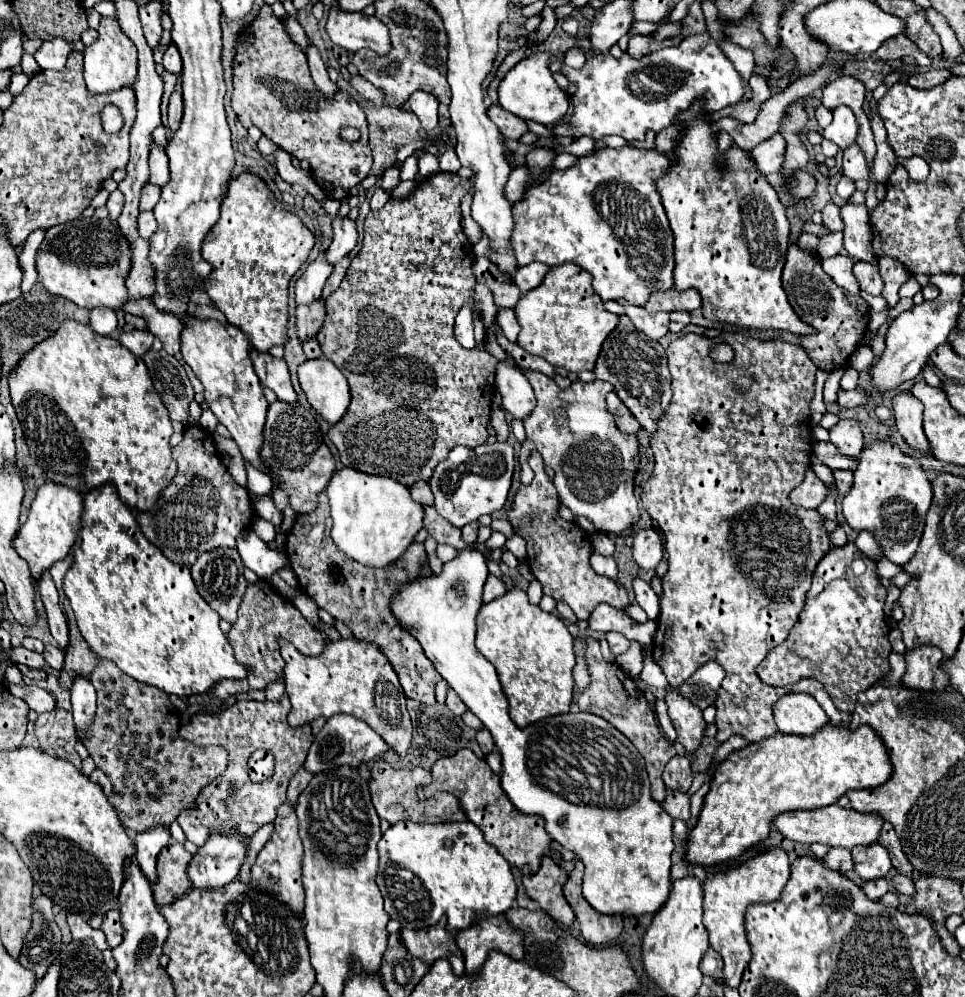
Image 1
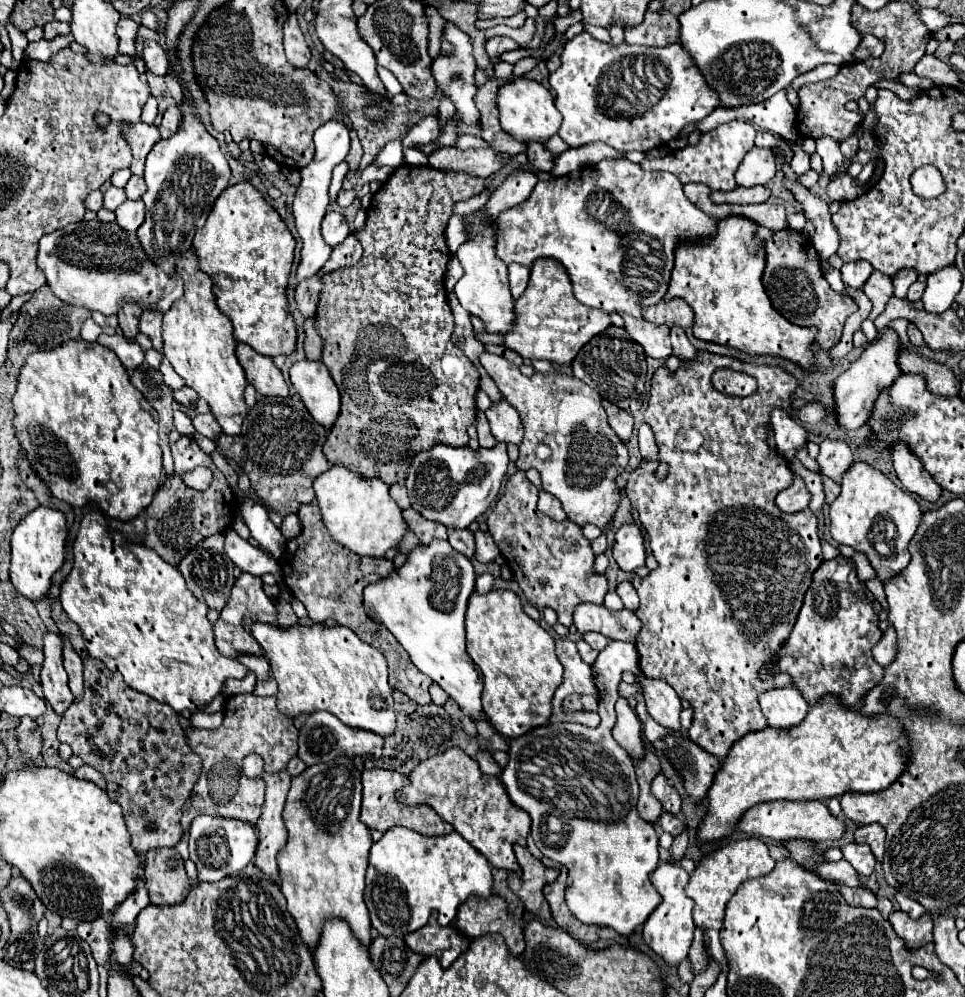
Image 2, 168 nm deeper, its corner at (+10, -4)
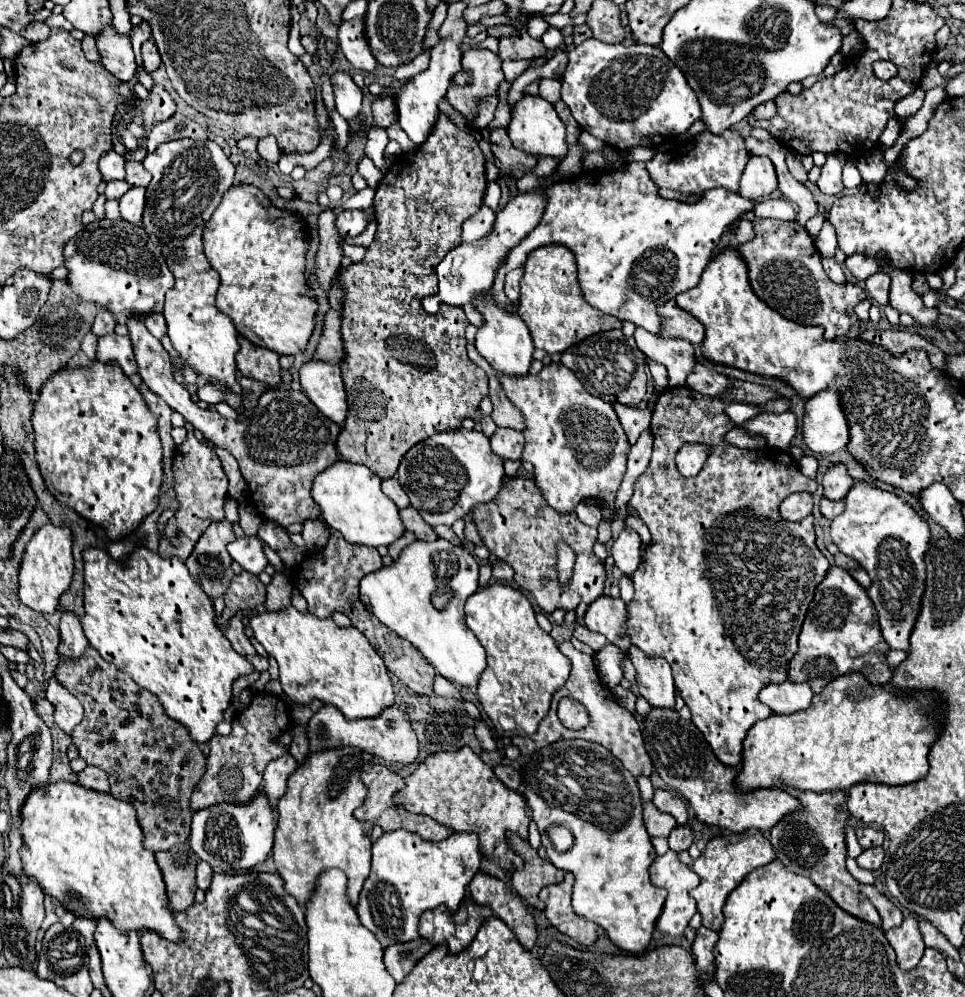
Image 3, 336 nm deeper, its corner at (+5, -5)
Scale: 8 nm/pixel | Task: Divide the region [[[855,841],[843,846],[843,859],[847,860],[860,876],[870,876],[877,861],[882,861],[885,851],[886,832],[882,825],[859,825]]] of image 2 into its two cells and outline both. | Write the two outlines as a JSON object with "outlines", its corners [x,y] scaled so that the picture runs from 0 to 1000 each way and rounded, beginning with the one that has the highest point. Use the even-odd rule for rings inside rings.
{"outlines":[[[[897,826],[890,827],[885,837],[886,845],[902,849],[908,864],[914,864],[917,854],[918,835],[914,827]]],[[[886,844],[873,851],[874,862],[878,863],[891,879],[902,879],[907,873],[909,864],[906,856],[898,847],[889,847]]]]}

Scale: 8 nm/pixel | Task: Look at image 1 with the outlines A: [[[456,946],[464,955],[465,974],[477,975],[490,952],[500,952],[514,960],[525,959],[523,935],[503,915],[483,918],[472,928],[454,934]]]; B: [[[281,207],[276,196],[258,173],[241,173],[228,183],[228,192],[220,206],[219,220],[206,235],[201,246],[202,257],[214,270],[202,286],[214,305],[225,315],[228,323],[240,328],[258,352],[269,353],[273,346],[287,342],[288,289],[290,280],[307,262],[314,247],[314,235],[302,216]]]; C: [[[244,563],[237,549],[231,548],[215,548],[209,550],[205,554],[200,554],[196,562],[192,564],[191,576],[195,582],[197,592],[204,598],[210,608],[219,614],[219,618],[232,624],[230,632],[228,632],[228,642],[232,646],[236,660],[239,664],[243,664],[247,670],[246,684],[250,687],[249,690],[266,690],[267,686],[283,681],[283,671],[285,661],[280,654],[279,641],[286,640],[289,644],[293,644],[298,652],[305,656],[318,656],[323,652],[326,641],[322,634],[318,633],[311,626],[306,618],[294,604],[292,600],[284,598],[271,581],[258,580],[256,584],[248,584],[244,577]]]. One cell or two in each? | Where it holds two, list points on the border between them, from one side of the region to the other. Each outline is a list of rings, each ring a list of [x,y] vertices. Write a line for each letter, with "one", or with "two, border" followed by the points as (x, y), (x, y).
A: one
B: one
C: two, border (249, 585), (245, 588), (241, 597), (237, 607), (237, 617), (233, 624)

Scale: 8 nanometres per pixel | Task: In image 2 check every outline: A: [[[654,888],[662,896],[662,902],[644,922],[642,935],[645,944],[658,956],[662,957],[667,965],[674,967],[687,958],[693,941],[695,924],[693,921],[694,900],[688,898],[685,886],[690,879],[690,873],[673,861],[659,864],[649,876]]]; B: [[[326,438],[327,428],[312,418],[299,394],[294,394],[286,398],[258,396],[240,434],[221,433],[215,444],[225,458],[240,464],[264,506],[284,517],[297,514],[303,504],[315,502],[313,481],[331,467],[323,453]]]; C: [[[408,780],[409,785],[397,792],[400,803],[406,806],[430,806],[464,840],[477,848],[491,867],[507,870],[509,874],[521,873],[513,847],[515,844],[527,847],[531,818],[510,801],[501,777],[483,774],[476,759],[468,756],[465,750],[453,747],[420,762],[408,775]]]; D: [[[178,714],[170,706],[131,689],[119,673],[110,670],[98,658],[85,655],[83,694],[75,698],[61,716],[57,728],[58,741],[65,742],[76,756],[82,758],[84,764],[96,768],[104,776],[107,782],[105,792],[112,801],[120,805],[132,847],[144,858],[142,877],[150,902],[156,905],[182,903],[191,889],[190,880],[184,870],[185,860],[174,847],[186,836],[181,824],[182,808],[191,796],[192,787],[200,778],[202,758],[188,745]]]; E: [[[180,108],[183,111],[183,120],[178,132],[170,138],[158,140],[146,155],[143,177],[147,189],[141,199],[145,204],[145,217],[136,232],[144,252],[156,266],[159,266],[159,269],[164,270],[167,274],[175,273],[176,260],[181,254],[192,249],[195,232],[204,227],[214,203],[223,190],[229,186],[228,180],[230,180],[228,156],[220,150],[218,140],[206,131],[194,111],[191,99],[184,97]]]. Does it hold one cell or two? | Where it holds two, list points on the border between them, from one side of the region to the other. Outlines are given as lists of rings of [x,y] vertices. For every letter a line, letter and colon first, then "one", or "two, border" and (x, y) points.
A: one
B: one
C: one
D: two, border (173, 847), (150, 849), (144, 857)
E: one

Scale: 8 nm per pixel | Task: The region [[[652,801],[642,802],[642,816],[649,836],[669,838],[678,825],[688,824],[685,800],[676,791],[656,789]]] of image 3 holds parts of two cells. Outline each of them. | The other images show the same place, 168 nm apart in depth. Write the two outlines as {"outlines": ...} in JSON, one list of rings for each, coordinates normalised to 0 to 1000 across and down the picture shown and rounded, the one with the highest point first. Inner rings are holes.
{"outlines":[[[[680,791],[676,803],[681,811],[696,818],[703,827],[713,826],[713,816],[710,802],[701,793]]],[[[677,803],[665,804],[665,818],[673,839],[693,841],[695,834],[702,828],[695,817],[681,811]]]]}

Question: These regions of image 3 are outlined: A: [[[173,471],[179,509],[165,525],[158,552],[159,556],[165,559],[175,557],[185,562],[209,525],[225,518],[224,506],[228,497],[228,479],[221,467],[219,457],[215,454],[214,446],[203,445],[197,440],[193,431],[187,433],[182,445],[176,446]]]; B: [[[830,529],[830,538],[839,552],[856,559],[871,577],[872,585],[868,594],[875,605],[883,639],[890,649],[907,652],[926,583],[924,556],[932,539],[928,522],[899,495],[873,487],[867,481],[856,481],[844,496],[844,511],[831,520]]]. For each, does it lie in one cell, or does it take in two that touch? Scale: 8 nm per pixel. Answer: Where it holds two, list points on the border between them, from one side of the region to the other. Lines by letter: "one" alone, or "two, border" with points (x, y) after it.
A: one
B: one

